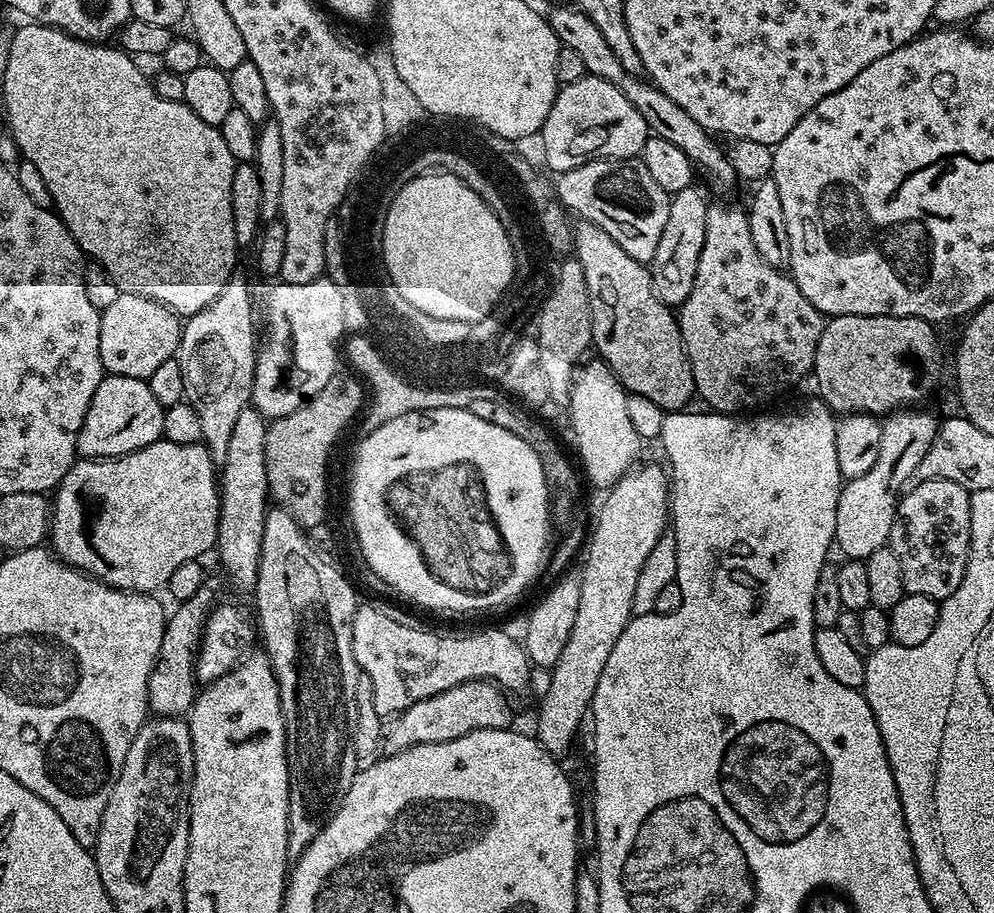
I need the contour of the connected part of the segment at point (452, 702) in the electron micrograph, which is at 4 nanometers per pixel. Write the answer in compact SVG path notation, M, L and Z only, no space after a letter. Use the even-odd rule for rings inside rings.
M471 680L442 694L422 698L422 702L414 702L414 706L410 706L399 716L391 717L383 725L383 747L389 753L394 753L403 748L412 748L415 744L450 742L454 738L462 738L462 734L483 728L507 728L513 723L512 708L507 699L509 697L500 685L493 684L491 680Z

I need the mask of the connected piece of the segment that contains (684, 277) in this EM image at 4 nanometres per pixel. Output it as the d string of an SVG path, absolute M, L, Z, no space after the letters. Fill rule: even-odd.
M693 186L671 193L670 214L666 217L658 250L654 250L654 258L650 261L654 294L669 306L679 306L686 302L686 298L690 298L694 274L698 270L698 258L702 258L702 242L706 242L706 214L710 200L698 188Z

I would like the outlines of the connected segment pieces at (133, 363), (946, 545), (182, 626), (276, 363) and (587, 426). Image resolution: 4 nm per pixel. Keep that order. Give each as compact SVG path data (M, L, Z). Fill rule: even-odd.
M129 292L116 294L108 305L103 305L100 314L100 357L105 373L109 376L147 380L150 374L154 374L154 370L158 370L158 366L162 366L162 362L173 359L180 351L181 331L181 317L171 312L165 304Z
M949 479L922 480L913 483L896 501L896 516L893 518L893 525L890 526L886 547L892 551L894 558L898 558L905 593L926 594L926 598L939 602L950 598L950 594L958 590L962 582L962 574L966 574L968 554L972 551L970 542L971 501L971 495L966 488L959 486L956 482L950 482Z
M205 586L194 598L181 600L175 605L176 613L167 617L162 634L162 646L158 646L158 658L148 683L148 707L157 717L183 717L192 711L198 695L196 679L196 655L200 652L200 639L204 637L204 624L214 607L216 592Z
M321 278L314 282L301 284L285 284L276 282L268 292L268 305L264 308L262 324L268 329L263 329L262 339L258 344L256 353L256 377L252 387L251 407L257 408L266 418L285 416L304 401L309 400L330 378L338 371L339 362L342 360L342 341L345 339L344 314L345 289L335 284L333 280Z
M590 360L582 367L583 377L572 382L572 393L566 411L568 420L572 423L572 436L576 439L576 452L580 455L579 467L584 467L584 472L594 487L607 490L615 486L627 472L631 472L641 459L642 441L626 410L629 393L624 385L603 360Z

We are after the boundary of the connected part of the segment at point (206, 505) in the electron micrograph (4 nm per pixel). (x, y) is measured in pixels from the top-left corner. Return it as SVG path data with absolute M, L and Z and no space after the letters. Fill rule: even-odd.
M163 438L154 441L137 452L131 452L125 456L109 456L98 460L87 458L77 459L72 469L65 474L60 487L55 489L52 506L52 526L50 529L50 544L55 555L59 556L65 564L77 568L87 576L101 580L103 584L109 584L111 588L120 588L124 592L147 592L156 594L167 585L170 574L182 566L182 562L200 560L208 551L216 548L216 535L220 525L220 486L218 483L218 465L212 460L211 454L203 443L179 444Z

